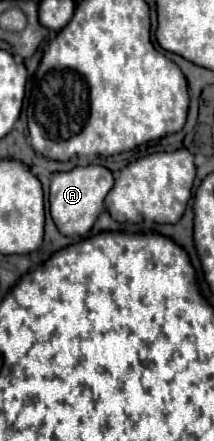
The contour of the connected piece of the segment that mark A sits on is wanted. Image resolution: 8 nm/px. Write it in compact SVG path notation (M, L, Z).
M101 165L75 167L73 171L67 173L55 173L49 191L49 211L61 235L85 237L91 231L99 213L105 209L103 201L111 187L113 187L113 173Z

